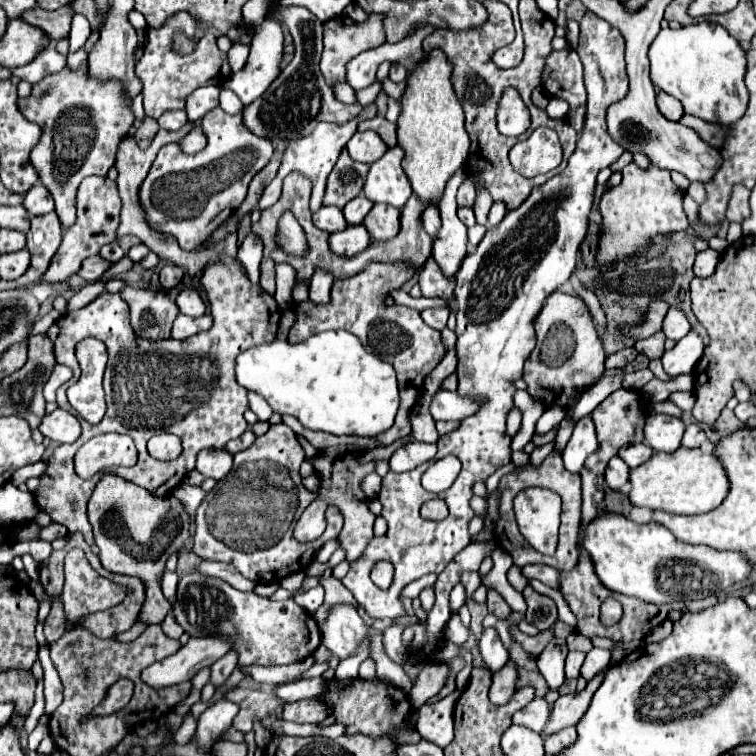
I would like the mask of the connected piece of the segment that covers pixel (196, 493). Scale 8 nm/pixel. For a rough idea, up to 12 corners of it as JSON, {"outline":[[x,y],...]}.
{"outline":[[185,482],[173,494],[185,504],[191,518],[205,498],[205,490]]}

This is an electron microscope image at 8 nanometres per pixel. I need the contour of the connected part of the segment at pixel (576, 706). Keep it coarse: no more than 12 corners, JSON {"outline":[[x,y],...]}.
{"outline":[[597,674],[583,692],[559,696],[543,736],[575,726],[585,716],[595,690]]}

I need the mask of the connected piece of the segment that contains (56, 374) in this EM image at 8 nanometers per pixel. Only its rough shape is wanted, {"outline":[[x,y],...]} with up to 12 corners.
{"outline":[[53,366],[43,386],[45,400],[55,402],[55,392],[73,376],[71,368]]}

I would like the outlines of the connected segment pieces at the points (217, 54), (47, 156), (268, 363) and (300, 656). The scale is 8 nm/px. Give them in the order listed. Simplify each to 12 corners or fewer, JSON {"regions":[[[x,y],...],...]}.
{"regions":[[[177,12],[147,28],[135,66],[145,114],[183,110],[193,90],[231,76],[213,28],[187,58],[171,50],[181,28],[201,24]],[[47,76],[19,110],[31,152],[61,228],[75,194],[107,176],[133,124],[117,80]],[[345,330],[237,356],[273,412],[375,436],[399,407],[393,366]],[[193,572],[175,618],[189,636],[225,636],[249,666],[295,664],[319,626],[293,600],[241,592]]]}

